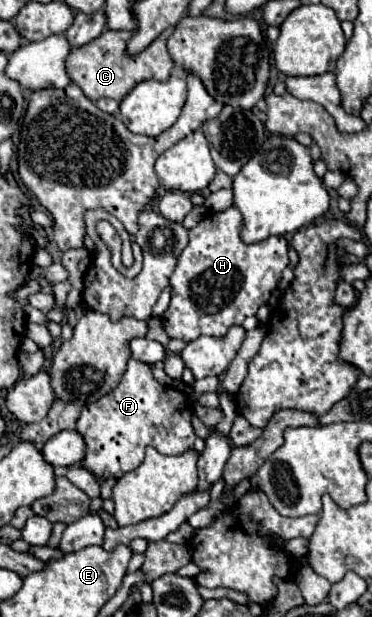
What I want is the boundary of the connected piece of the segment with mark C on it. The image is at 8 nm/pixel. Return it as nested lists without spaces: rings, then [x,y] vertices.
[[[173,26],[167,28],[165,32],[161,32],[157,36],[155,42],[151,42],[143,52],[139,52],[137,56],[127,56],[125,54],[125,46],[129,42],[129,38],[133,36],[133,32],[121,32],[121,30],[105,30],[99,38],[95,38],[93,42],[71,50],[65,66],[67,66],[67,74],[71,78],[73,84],[77,84],[83,94],[89,100],[99,100],[99,98],[113,98],[117,102],[121,102],[121,98],[125,98],[125,94],[129,94],[129,90],[133,90],[133,86],[137,86],[137,82],[143,80],[159,80],[165,82],[171,76],[173,70],[173,60],[167,54],[167,38],[173,34]]]

